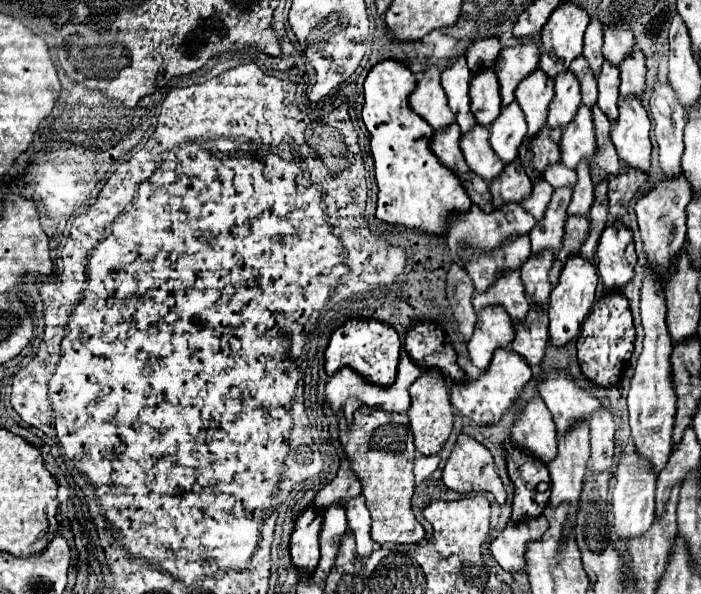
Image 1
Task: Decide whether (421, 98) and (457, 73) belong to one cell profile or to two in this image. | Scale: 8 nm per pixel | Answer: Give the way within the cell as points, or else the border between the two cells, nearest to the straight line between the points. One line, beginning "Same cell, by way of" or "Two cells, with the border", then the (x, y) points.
Two cells, with the border (441, 70), (440, 83), (443, 87), (443, 90), (445, 90), (445, 94), (447, 95), (448, 105), (454, 112), (456, 123)

